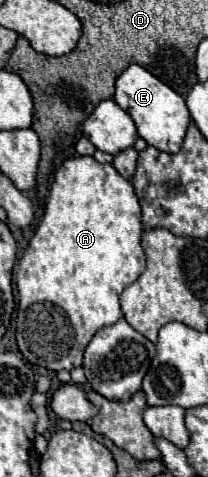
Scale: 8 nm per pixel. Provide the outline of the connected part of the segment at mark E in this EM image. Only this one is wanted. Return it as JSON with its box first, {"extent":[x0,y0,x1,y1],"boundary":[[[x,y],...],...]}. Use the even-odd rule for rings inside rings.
{"extent":[114,65,192,153],"boundary":[[[130,65],[116,81],[116,95],[114,101],[134,119],[138,127],[138,135],[152,147],[164,151],[164,153],[176,153],[182,147],[186,129],[192,121],[190,111],[186,107],[186,101],[182,95],[178,95],[174,89],[170,89],[166,83],[156,79],[152,73],[148,73],[140,65]]]}

